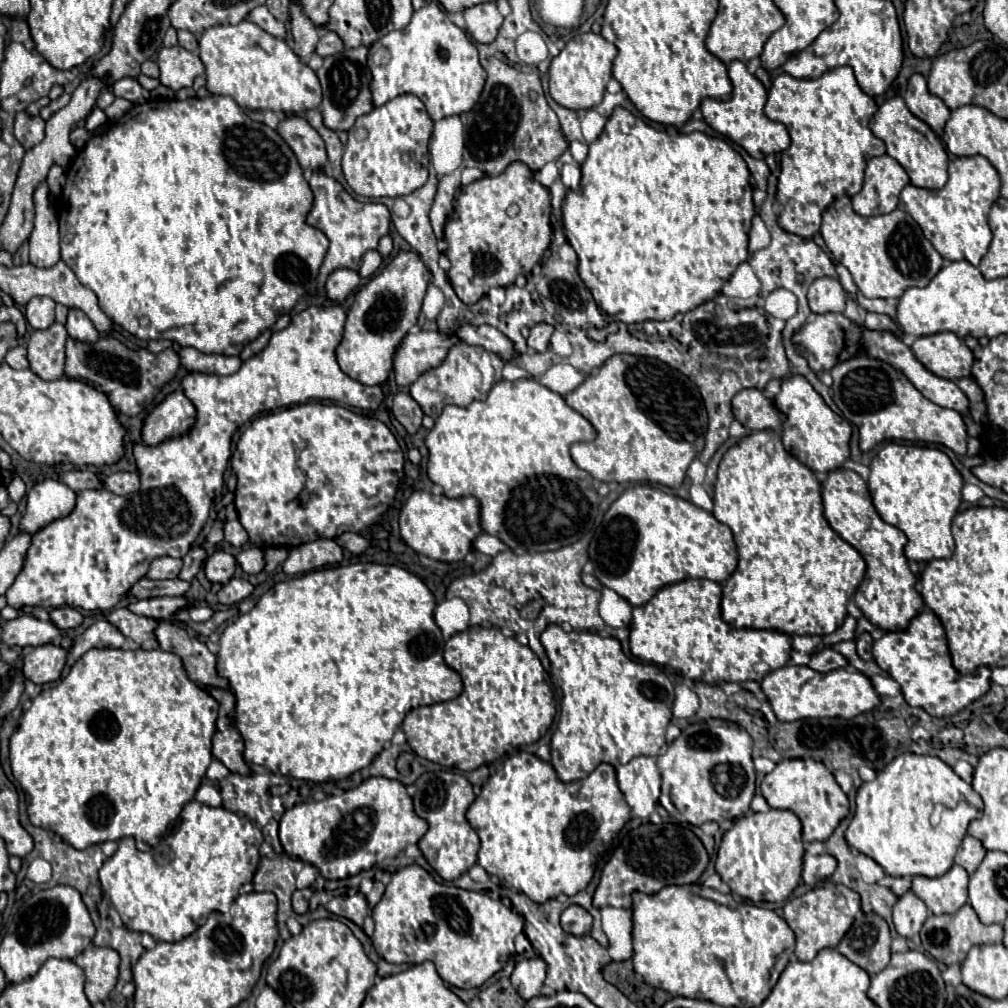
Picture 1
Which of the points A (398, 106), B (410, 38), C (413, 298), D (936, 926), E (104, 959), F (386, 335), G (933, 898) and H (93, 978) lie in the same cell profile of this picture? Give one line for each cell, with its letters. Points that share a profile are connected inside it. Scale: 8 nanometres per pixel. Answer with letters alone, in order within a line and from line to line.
A
B
C F
D
E H
G

